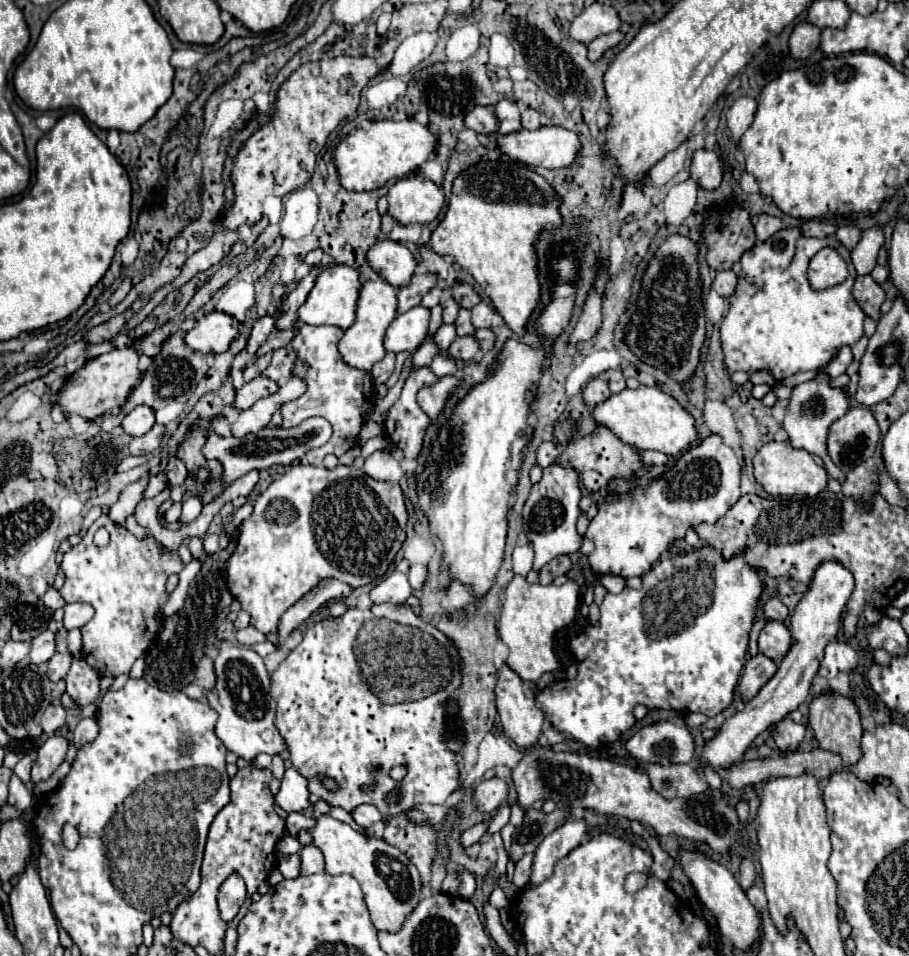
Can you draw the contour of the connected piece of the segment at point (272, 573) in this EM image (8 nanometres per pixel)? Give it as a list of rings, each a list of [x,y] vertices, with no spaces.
[[[295,465],[291,467],[287,473],[283,473],[279,479],[275,479],[255,501],[255,509],[251,513],[249,519],[245,519],[241,523],[239,529],[239,539],[237,539],[237,547],[227,563],[227,585],[231,595],[241,603],[243,611],[247,611],[251,615],[251,623],[255,629],[259,629],[261,633],[269,635],[275,633],[281,621],[281,615],[295,605],[305,593],[309,593],[321,579],[339,579],[347,585],[351,585],[353,589],[363,587],[363,585],[371,585],[375,581],[381,581],[385,577],[385,573],[389,571],[389,567],[395,561],[397,551],[401,549],[401,545],[405,543],[405,529],[407,529],[407,521],[409,521],[409,513],[405,507],[405,495],[399,487],[399,483],[391,483],[391,481],[377,481],[369,475],[365,475],[365,471],[355,469],[355,467],[345,467],[345,465],[337,465],[335,469],[325,469],[325,467],[313,467],[313,465]]]

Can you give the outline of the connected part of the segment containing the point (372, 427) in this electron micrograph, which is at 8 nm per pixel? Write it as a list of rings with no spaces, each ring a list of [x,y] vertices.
[[[367,419],[361,428],[361,431],[358,436],[358,441],[363,445],[367,439],[371,439],[371,437],[377,437],[377,435],[381,435],[383,433],[383,427],[379,425],[379,423],[375,423],[375,421],[371,421],[371,419]]]

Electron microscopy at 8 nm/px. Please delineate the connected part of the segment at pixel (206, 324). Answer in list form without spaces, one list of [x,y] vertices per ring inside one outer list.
[[[213,311],[199,319],[197,327],[185,335],[185,343],[199,353],[223,353],[239,337],[239,321],[227,313]]]

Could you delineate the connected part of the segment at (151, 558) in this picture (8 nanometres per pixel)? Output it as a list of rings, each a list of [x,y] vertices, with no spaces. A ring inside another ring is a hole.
[[[101,515],[89,527],[83,541],[63,555],[61,569],[65,573],[65,583],[59,589],[63,599],[89,603],[95,609],[95,617],[81,627],[87,663],[107,677],[129,673],[135,659],[145,655],[159,631],[157,611],[167,599],[165,581],[171,573],[183,569],[179,555],[157,541],[139,541],[125,527],[113,525],[107,515]],[[99,527],[105,527],[111,535],[107,547],[93,543]]]

